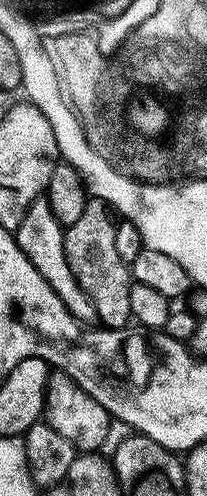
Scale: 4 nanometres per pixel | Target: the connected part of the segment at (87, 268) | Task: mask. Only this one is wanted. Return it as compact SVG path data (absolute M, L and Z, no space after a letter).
M90 197L83 216L79 216L75 224L64 227L64 231L67 264L71 264L75 280L79 280L79 288L83 288L91 304L95 304L98 323L110 330L126 329L131 322L131 270L119 260L119 251L115 248L115 218L110 207L101 199Z

